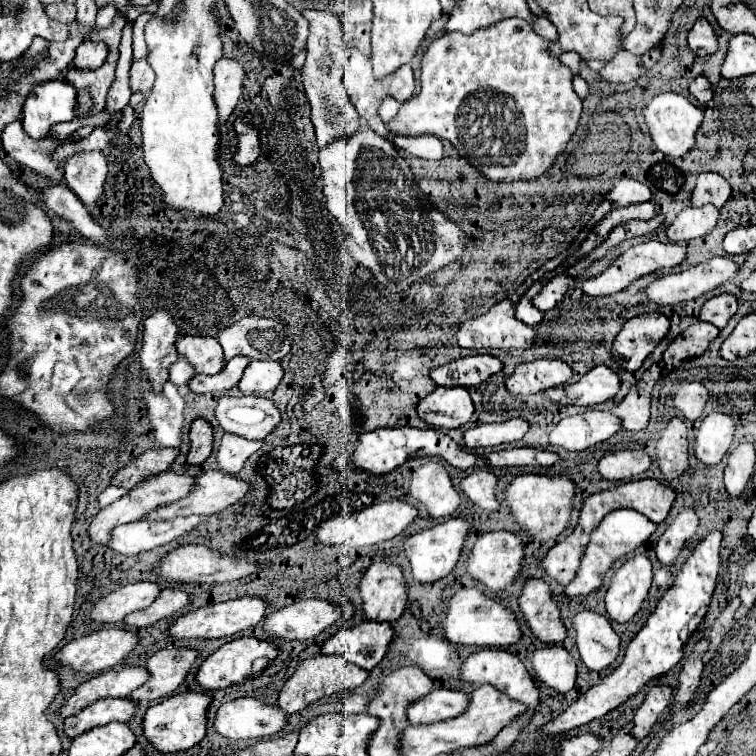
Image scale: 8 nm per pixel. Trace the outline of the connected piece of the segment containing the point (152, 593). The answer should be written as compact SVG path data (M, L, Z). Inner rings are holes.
M135 582L135 584L127 584L121 586L119 590L111 592L109 596L105 596L103 600L99 600L95 604L95 608L91 610L91 618L99 624L121 624L123 618L131 612L137 612L145 606L149 606L151 602L155 602L155 598L161 594L163 584L161 582Z

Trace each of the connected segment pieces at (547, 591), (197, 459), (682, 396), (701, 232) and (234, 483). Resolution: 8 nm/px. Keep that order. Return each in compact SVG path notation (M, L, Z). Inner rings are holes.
M527 580L519 598L519 608L529 622L533 634L541 642L563 642L567 628L561 620L561 610L553 600L553 590L543 580Z
M197 418L191 424L189 436L191 436L191 452L187 456L187 462L199 466L205 458L209 458L213 450L213 426L207 420Z
M683 382L675 394L675 408L681 410L685 420L697 420L703 416L711 394L701 382Z
M715 206L703 208L683 208L673 224L667 228L667 238L671 242L689 242L709 234L719 220L719 210Z
M213 470L199 474L197 484L199 486L189 496L169 506L157 508L147 518L171 520L177 516L191 516L191 514L215 514L237 504L253 488L245 480L239 480L225 472L213 472Z

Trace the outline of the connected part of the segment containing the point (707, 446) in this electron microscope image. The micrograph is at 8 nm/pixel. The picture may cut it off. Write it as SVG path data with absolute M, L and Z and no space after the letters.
M711 412L701 420L701 428L695 438L695 456L707 466L719 464L733 442L733 434L733 418L721 412Z

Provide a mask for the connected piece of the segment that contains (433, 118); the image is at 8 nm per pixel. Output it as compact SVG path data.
M509 18L509 20L503 20L503 22L495 22L495 26L487 26L483 30L475 30L475 34L471 34L471 36L465 36L465 34L459 34L459 32L447 32L445 36L437 38L427 48L427 52L423 56L423 64L421 64L421 92L417 96L413 96L411 100L401 104L399 112L387 124L387 128L393 134L403 134L403 136L433 134L433 136L449 140L453 144L453 148L459 152L459 156L465 158L471 166L475 166L481 172L481 176L485 176L491 182L515 182L515 180L523 180L525 182L525 180L535 180L535 178L543 176L553 166L557 156L565 152L571 136L577 130L579 118L581 118L581 100L575 94L573 84L571 84L573 82L573 74L571 74L571 70L567 66L563 66L559 62L559 58L547 54L547 46L549 46L549 40L541 38L525 20L519 20L519 18Z

